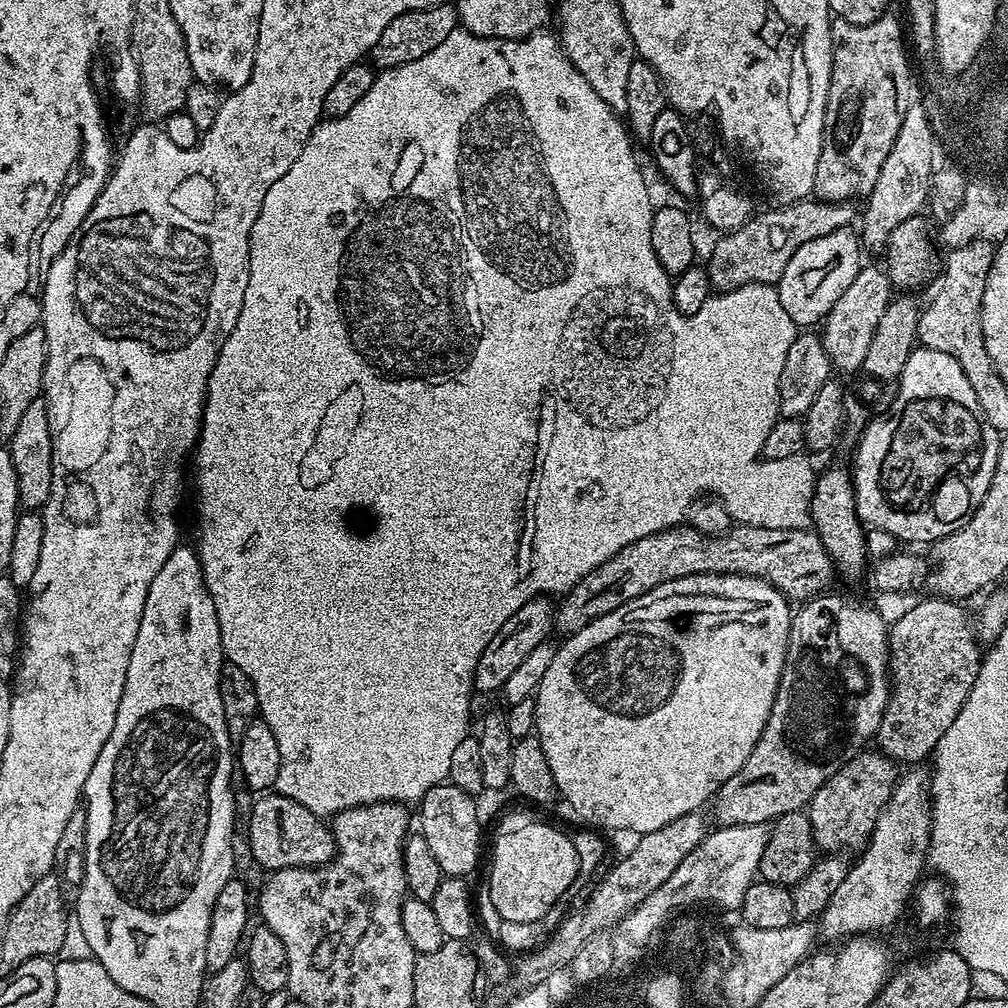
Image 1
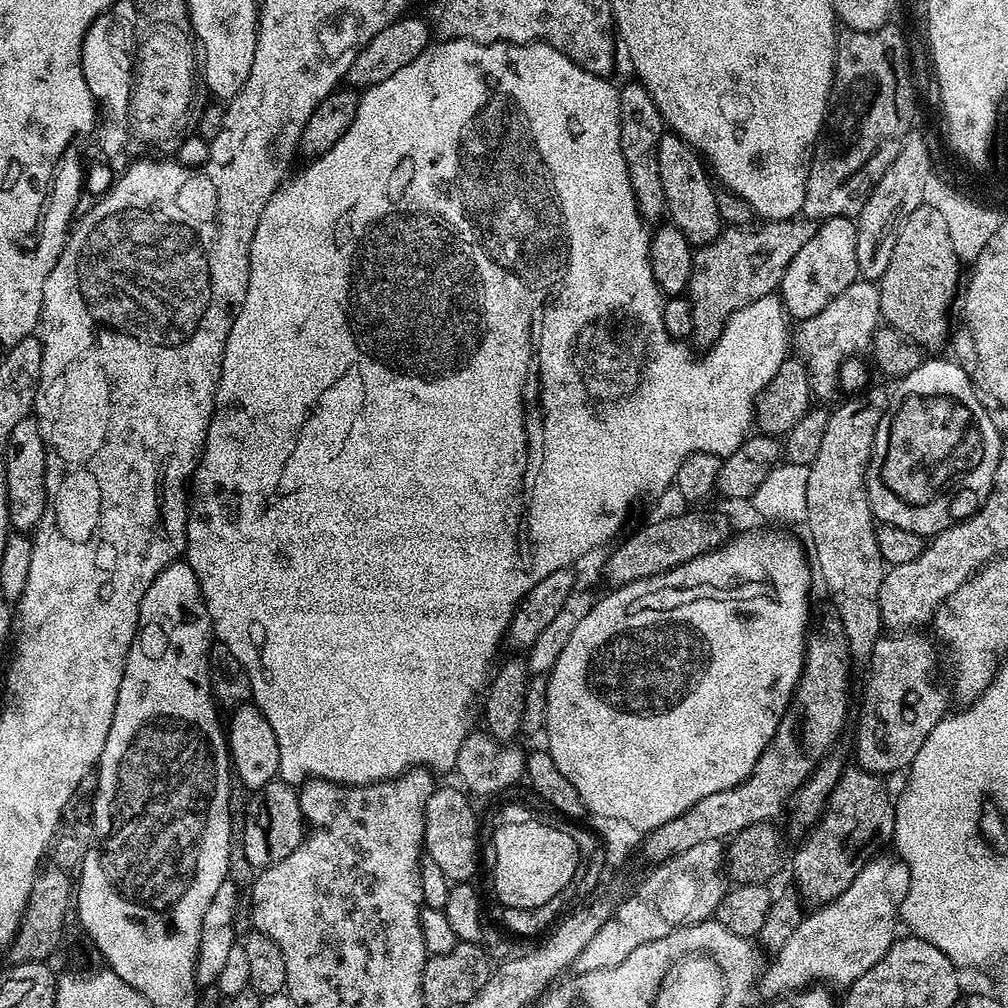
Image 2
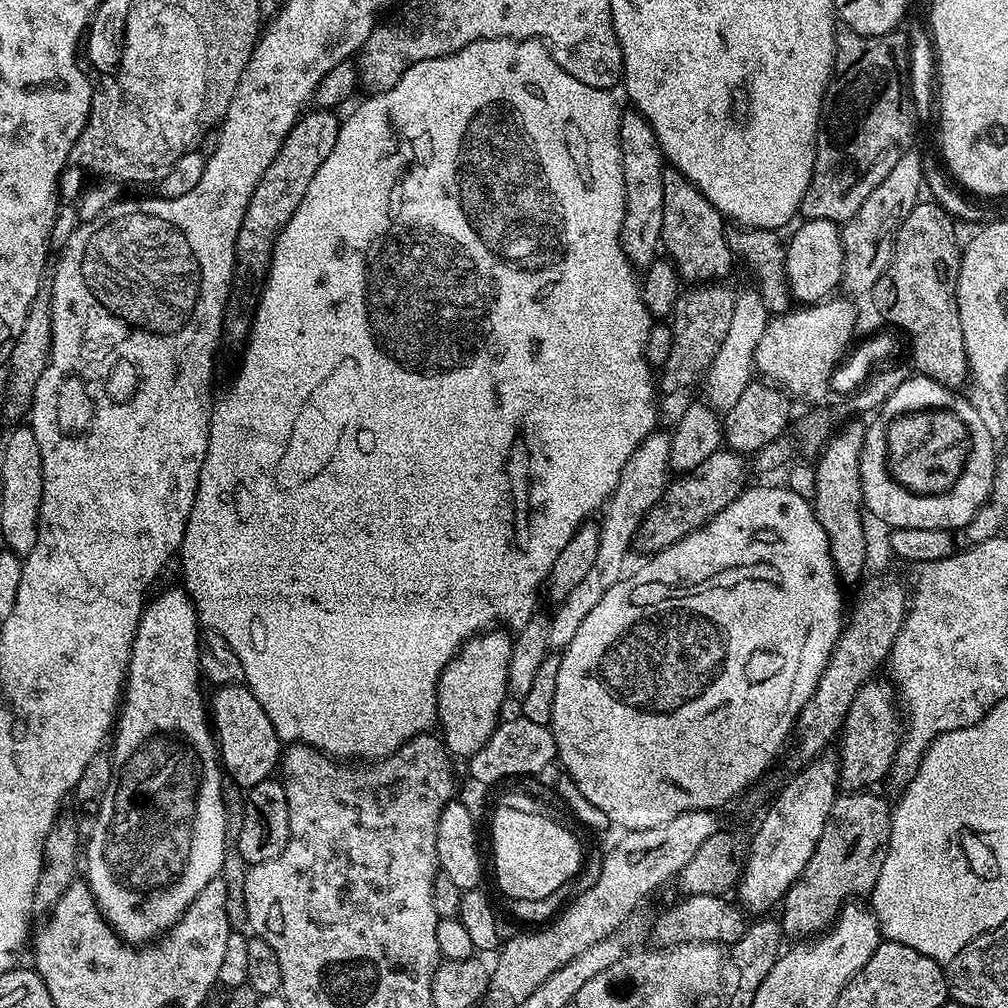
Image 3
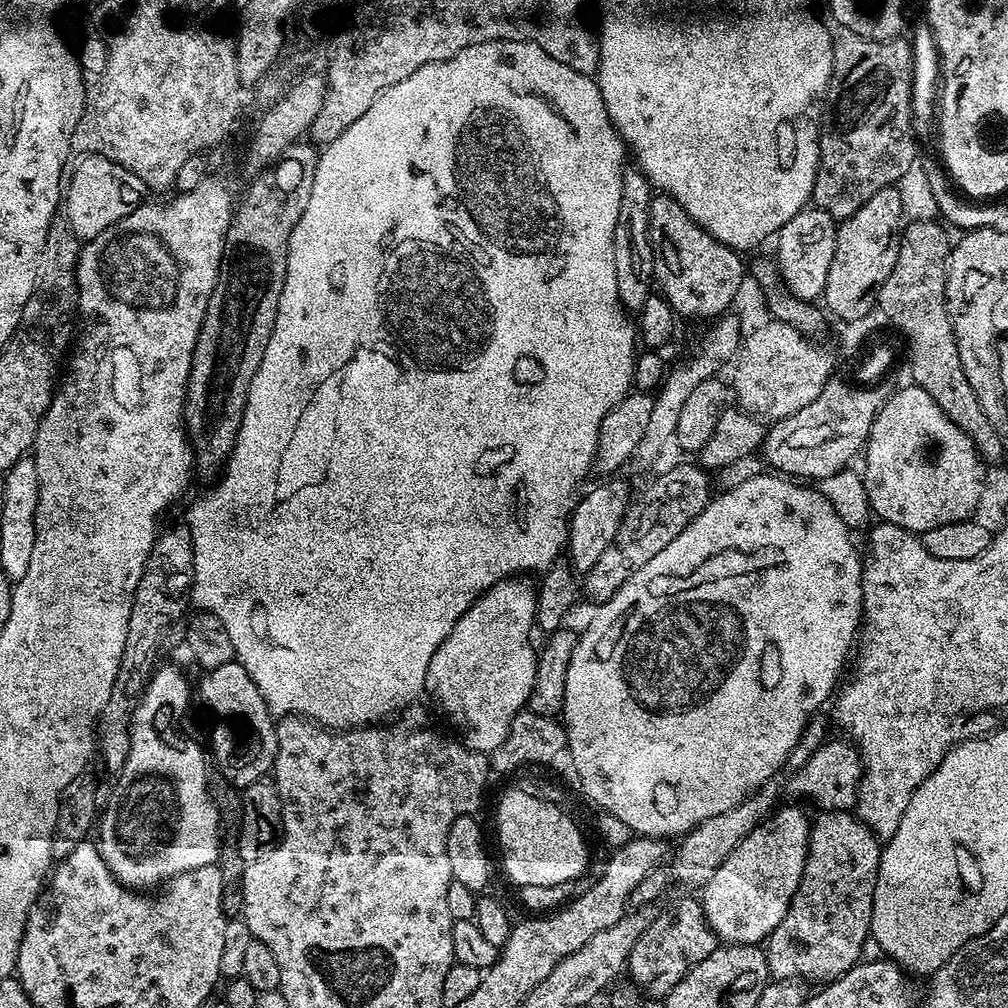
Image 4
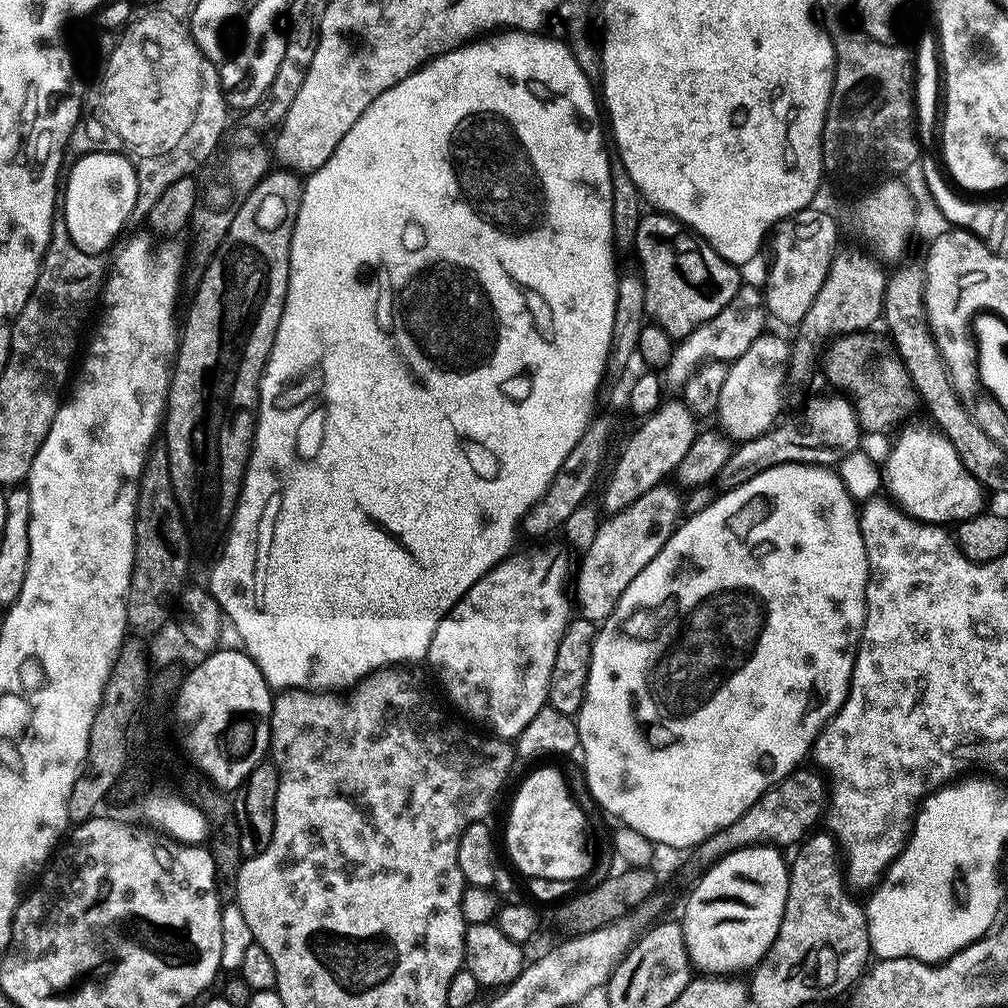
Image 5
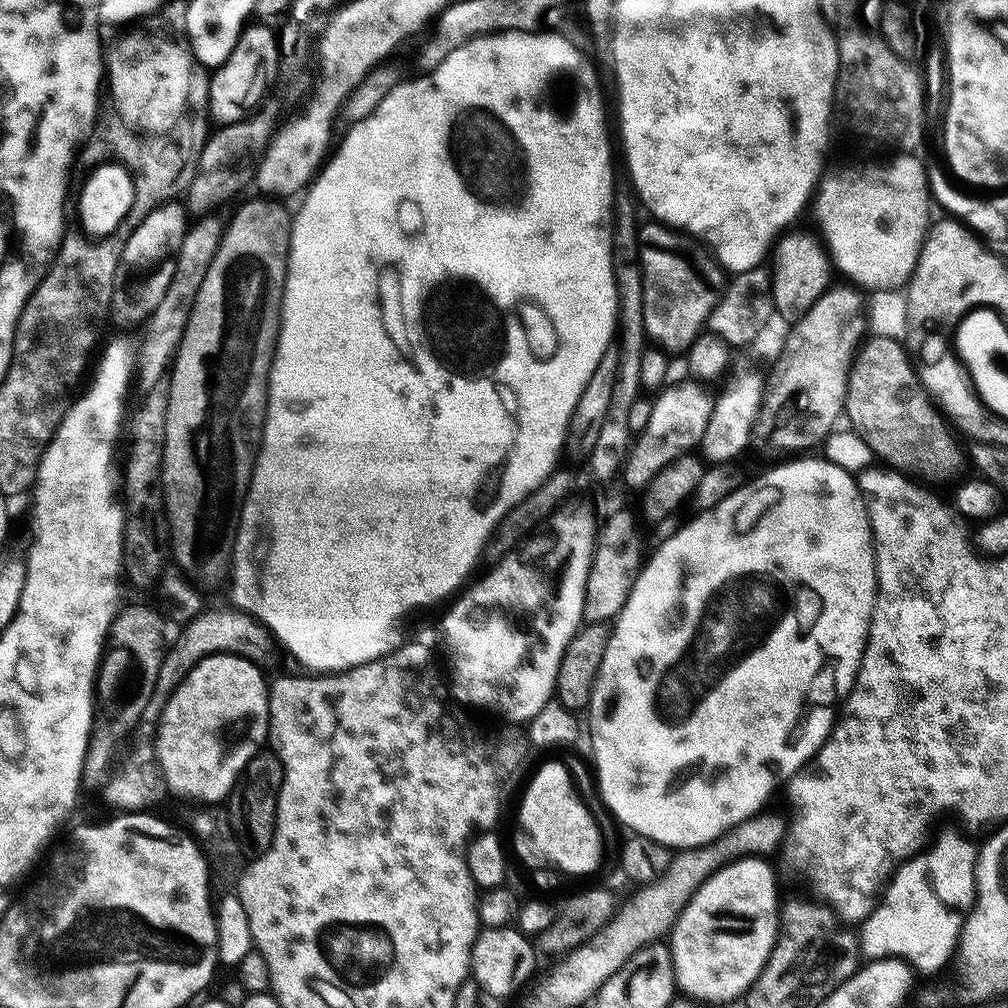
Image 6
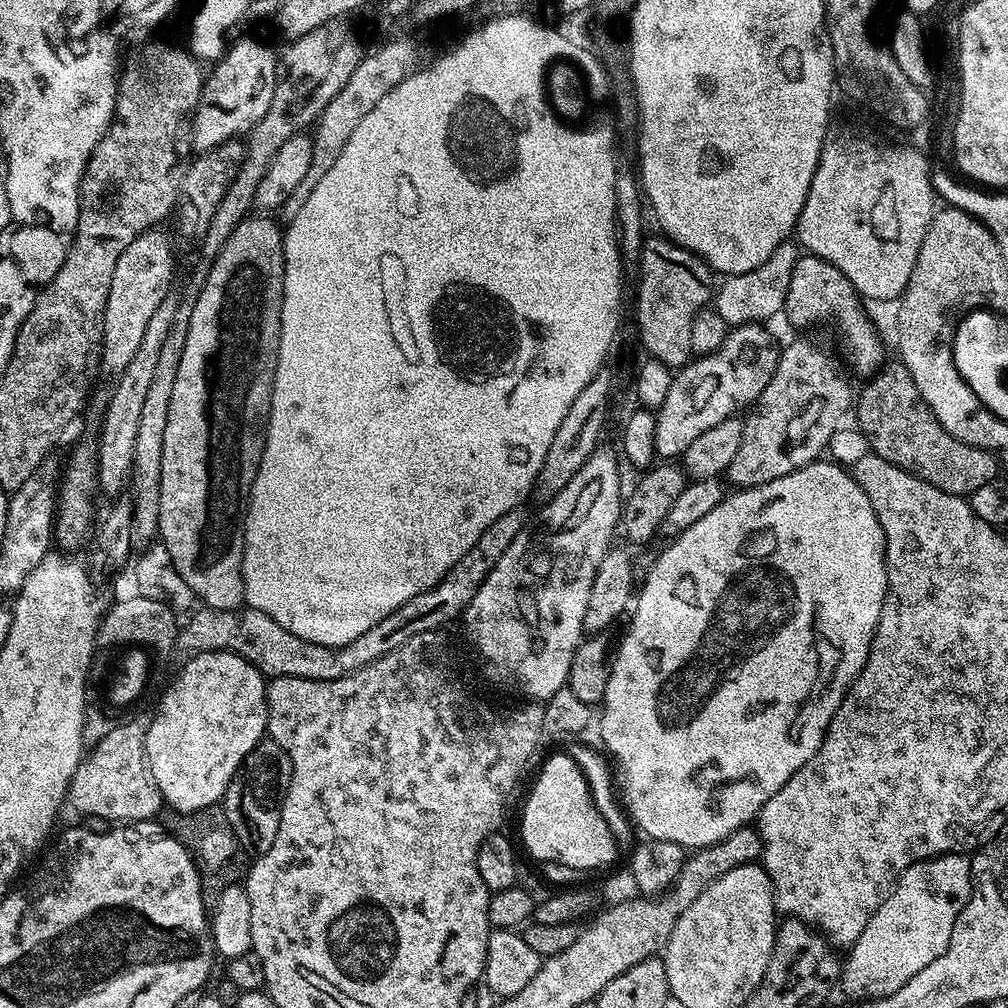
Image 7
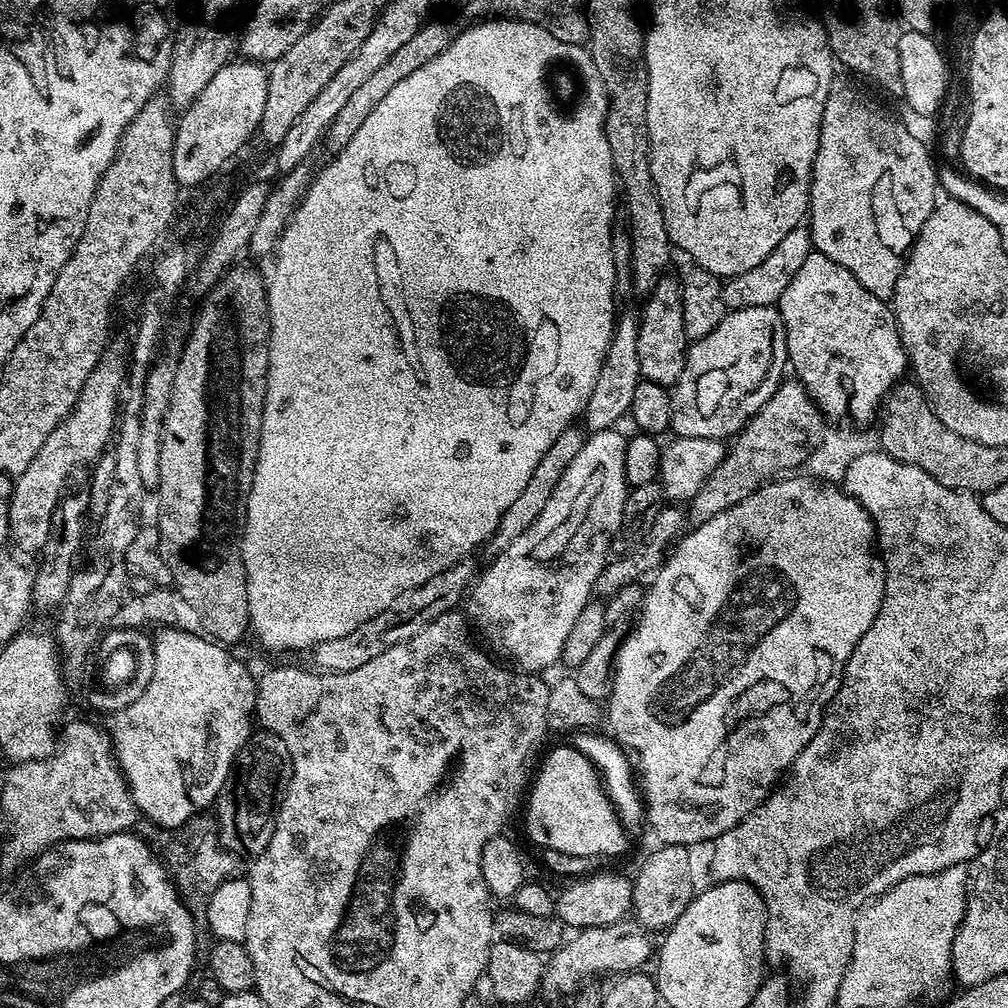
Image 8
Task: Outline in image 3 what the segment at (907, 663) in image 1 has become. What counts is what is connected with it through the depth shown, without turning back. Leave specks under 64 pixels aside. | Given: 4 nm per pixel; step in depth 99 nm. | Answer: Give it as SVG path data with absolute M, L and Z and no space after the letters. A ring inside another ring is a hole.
M880 679L867 680L858 694L854 694L850 714L846 714L838 737L838 784L841 789L850 792L863 792L876 786L872 784L878 783L883 776L885 779L896 761L902 735L902 712L893 685L887 679Z

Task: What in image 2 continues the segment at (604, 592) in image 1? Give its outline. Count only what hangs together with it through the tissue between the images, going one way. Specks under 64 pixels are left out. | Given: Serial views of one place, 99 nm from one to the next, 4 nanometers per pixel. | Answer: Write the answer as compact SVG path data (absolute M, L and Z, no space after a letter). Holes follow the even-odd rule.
M684 512L681 516L668 516L665 520L644 524L633 536L626 536L611 549L613 552L604 564L604 580L609 589L669 572L702 554L712 552L729 539L730 531L727 518L720 512Z

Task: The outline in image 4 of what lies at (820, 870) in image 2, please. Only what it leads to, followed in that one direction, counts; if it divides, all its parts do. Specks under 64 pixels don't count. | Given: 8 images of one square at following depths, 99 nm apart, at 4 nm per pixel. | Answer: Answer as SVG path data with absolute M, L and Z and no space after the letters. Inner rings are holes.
M820 812L811 821L812 833L808 835L808 857L802 870L802 878L786 918L768 935L768 974L776 982L831 982L861 963L864 939L872 930L872 903L874 886L880 865L881 841L852 812Z

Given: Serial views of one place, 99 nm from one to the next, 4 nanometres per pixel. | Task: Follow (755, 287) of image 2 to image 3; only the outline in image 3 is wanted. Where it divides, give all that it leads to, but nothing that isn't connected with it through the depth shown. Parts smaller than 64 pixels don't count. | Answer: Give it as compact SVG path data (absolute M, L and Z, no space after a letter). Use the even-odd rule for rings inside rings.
M705 282L681 291L678 302L672 307L670 327L672 330L672 349L663 368L659 369L658 388L664 392L688 392L696 383L707 377L712 369L714 358L730 334L730 322L738 299L737 289L727 288L724 282Z

